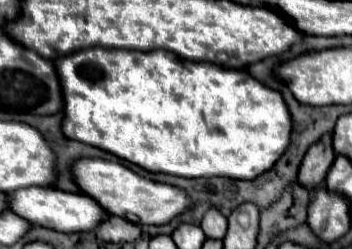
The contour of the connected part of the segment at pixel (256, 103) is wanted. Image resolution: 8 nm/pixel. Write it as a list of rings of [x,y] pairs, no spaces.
[[[90,47],[54,63],[64,85],[62,133],[68,139],[110,151],[152,173],[256,179],[256,175],[270,171],[290,145],[292,115],[282,93],[260,83],[244,69],[188,61],[164,49],[142,53],[104,47]]]

